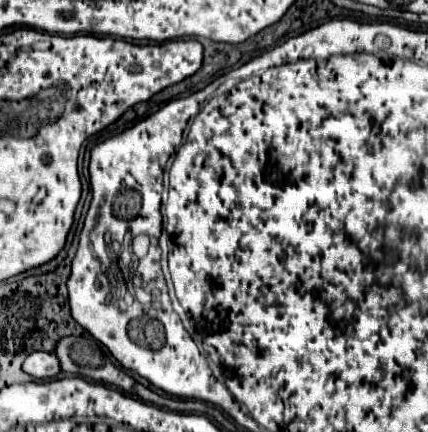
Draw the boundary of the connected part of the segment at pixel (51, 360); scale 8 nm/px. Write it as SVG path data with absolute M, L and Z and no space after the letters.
M37 351L25 359L23 371L27 375L31 375L33 379L51 379L51 377L59 375L59 361L53 353Z

